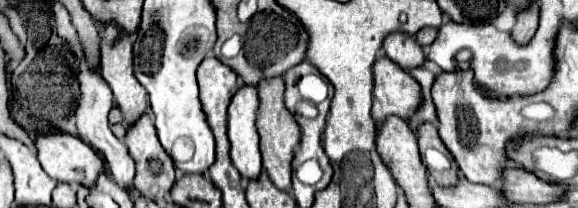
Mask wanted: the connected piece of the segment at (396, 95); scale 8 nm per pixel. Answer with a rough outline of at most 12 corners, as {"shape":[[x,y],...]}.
{"shape":[[382,56],[372,66],[372,118],[408,116],[420,86]]}

